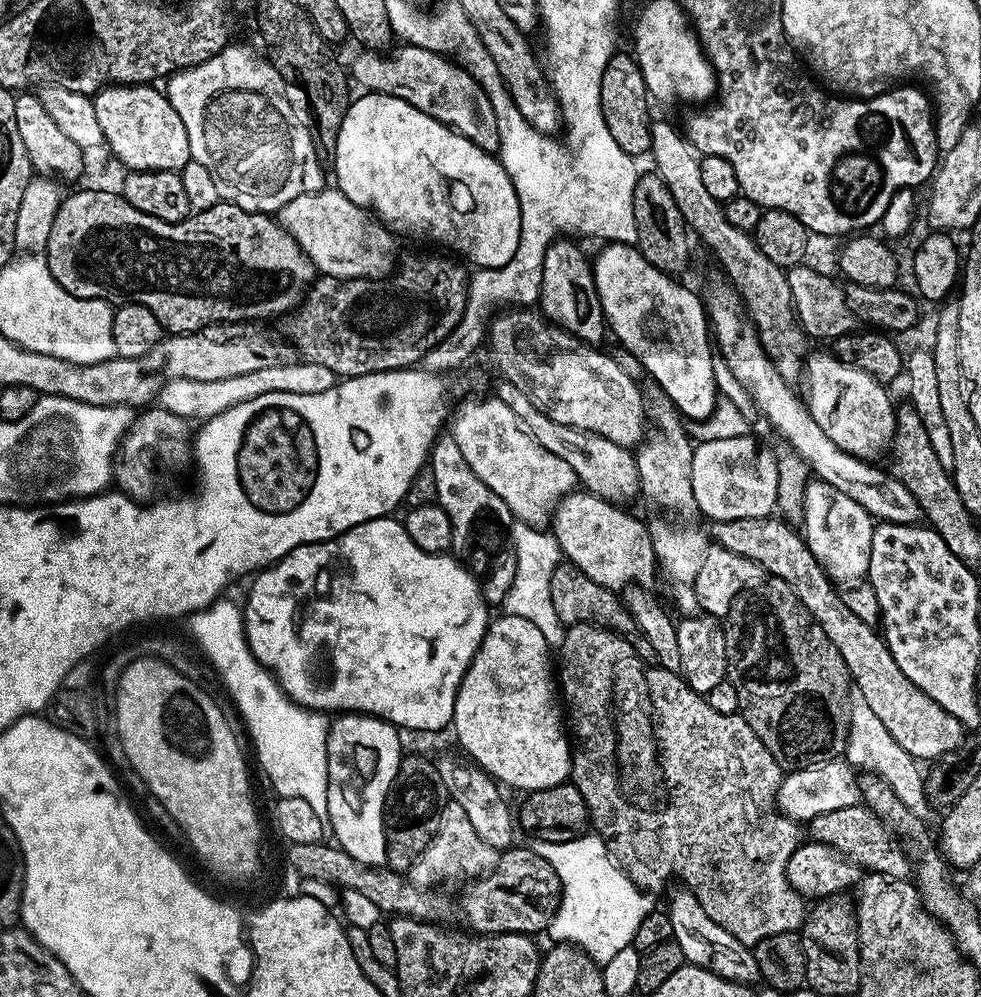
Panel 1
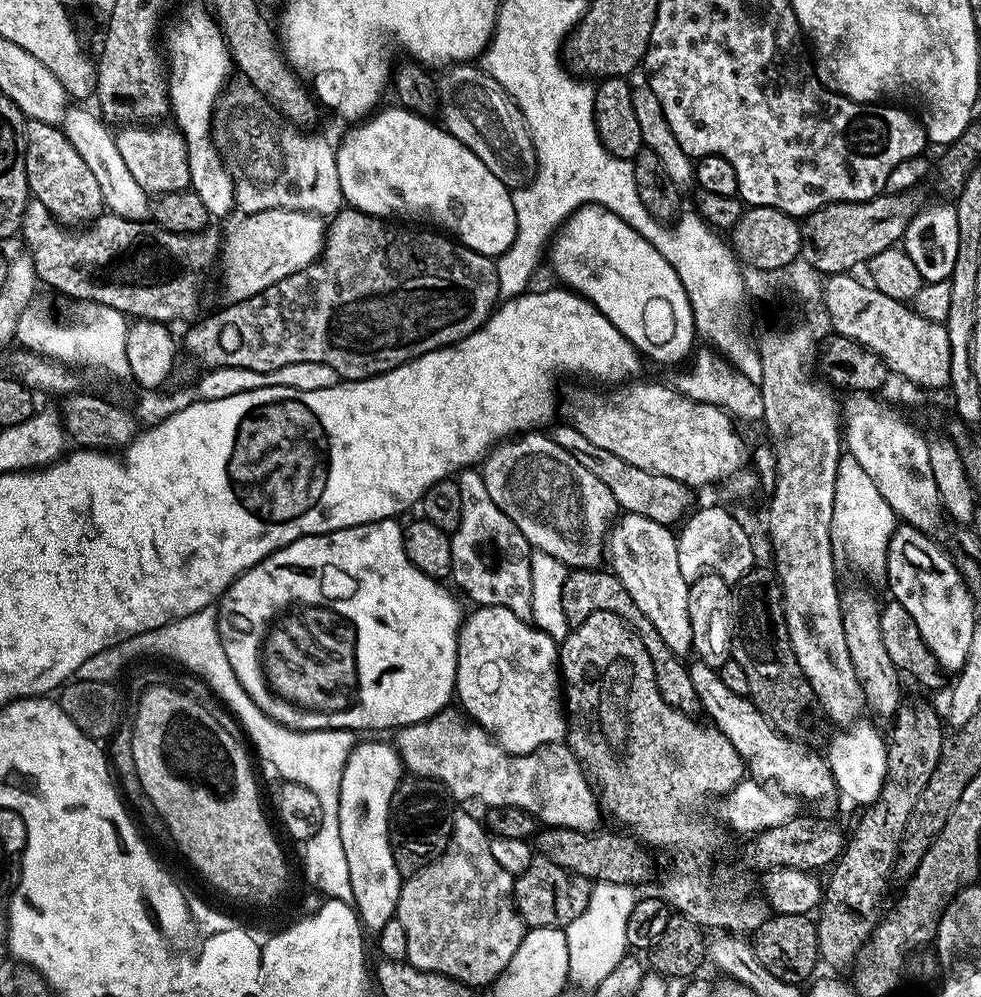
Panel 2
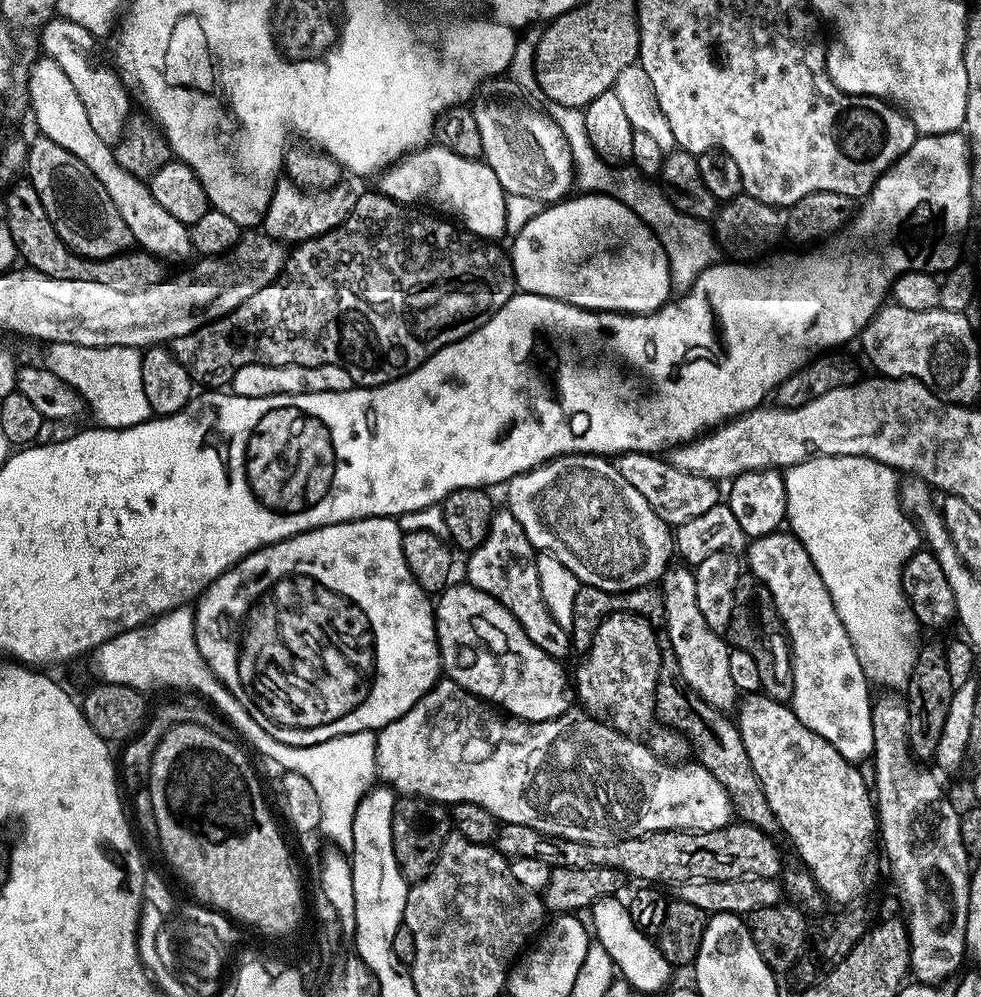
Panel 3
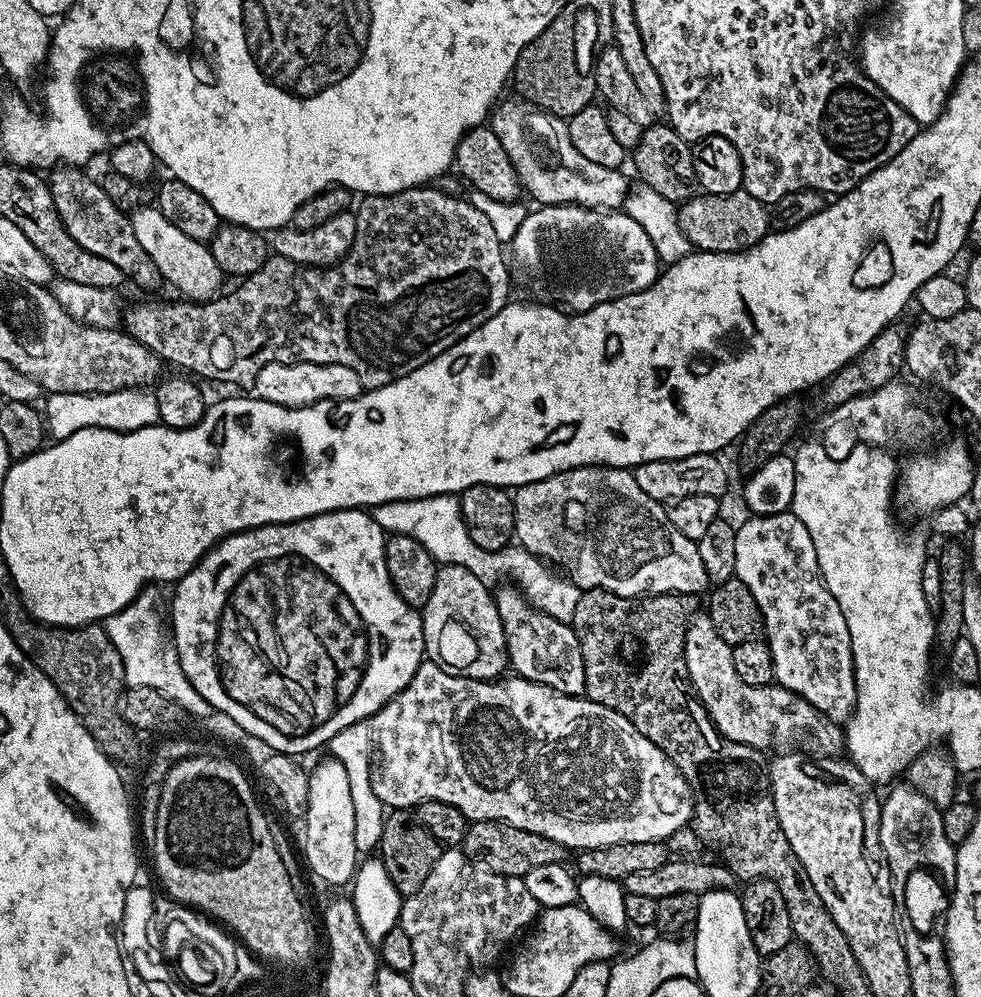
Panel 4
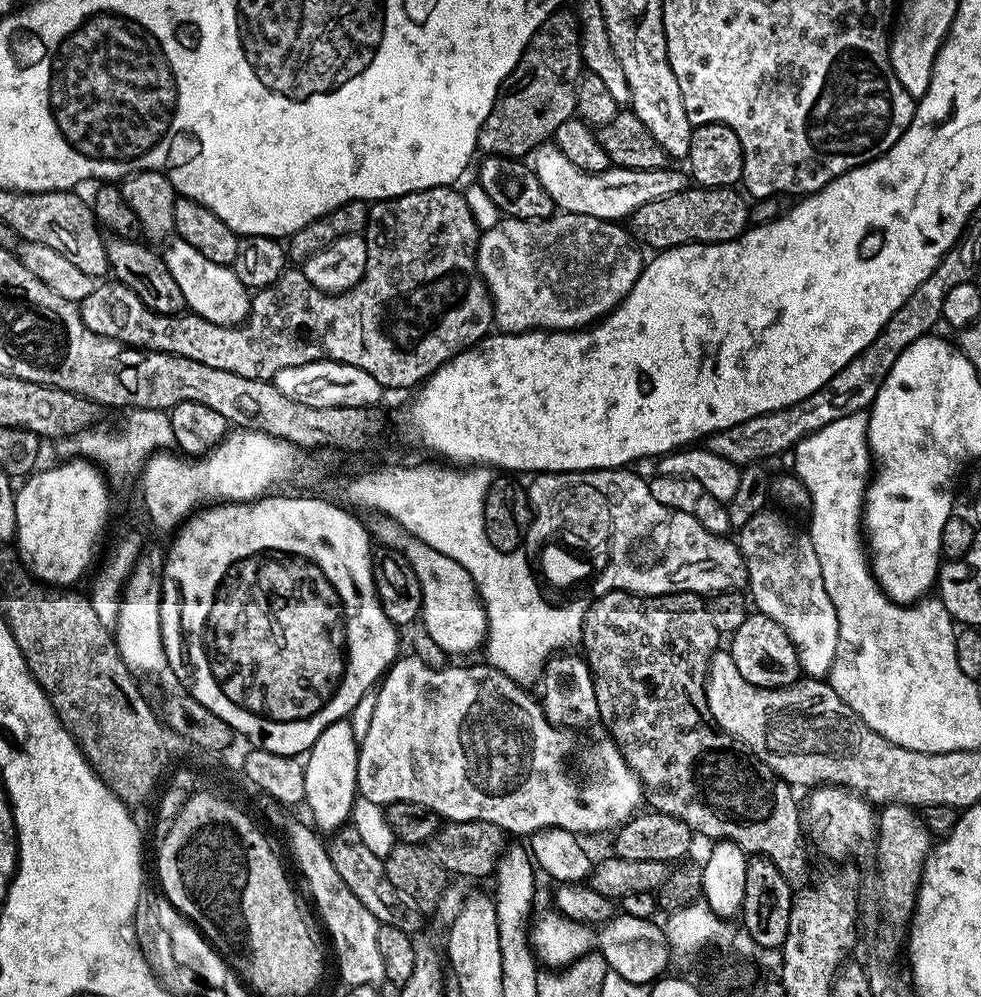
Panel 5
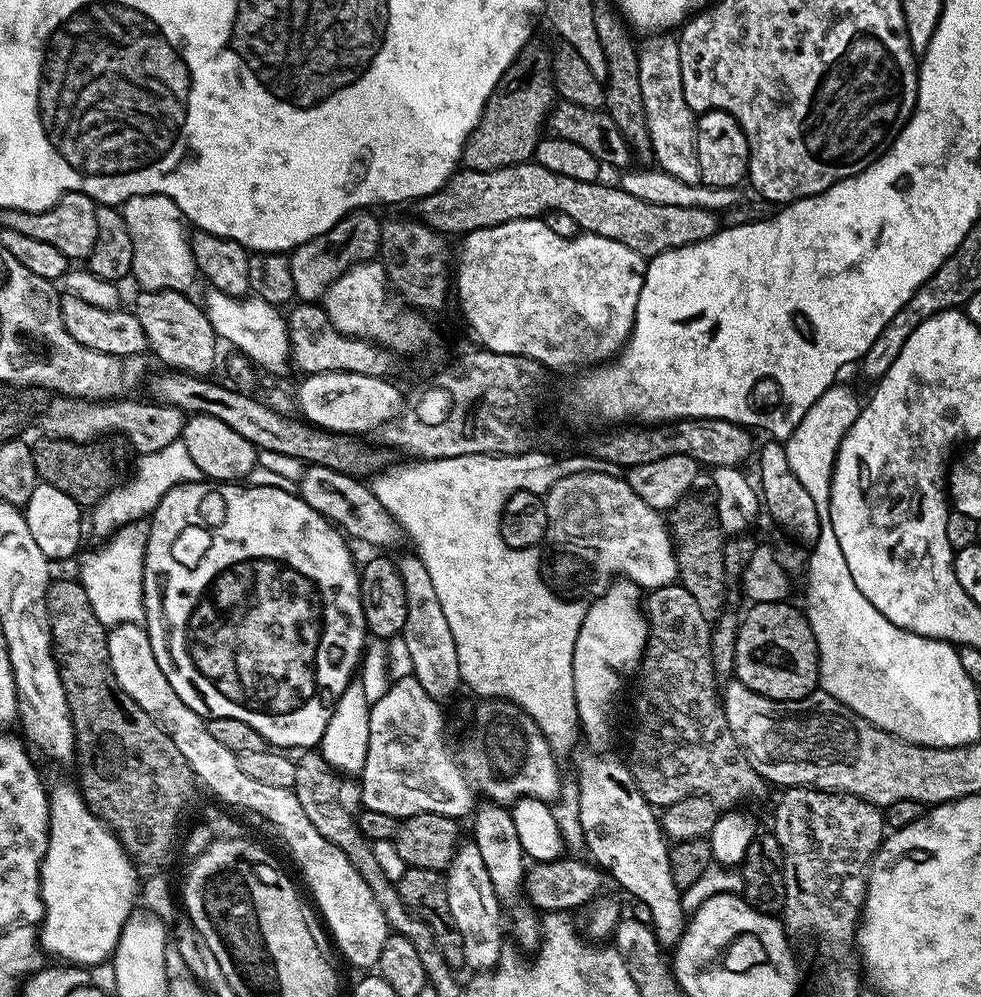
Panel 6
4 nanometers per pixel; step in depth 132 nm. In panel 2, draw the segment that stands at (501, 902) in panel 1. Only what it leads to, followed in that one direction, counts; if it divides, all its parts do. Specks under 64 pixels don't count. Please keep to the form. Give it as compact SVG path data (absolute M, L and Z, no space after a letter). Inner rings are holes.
M536 854L532 861L515 877L512 899L516 912L528 928L567 928L582 910L586 910L590 895L590 882L585 876L576 876L562 866Z

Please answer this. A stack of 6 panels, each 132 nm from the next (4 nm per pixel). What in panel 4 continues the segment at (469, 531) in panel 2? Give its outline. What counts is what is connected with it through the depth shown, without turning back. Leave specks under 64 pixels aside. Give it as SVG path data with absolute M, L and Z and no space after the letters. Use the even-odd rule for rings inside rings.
M508 582L505 588L495 589L494 599L502 618L511 671L524 680L532 680L555 692L584 696L586 670L582 666L582 646L578 646L571 623L550 618L550 614L538 610L512 582Z

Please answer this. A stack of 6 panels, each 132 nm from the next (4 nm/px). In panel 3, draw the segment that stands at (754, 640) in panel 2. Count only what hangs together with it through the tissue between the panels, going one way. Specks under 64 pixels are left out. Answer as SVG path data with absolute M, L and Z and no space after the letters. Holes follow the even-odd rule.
M741 579L740 585L736 588L736 598L732 605L732 617L728 623L726 636L735 647L746 650L746 654L750 654L754 662L758 662L761 689L774 700L791 701L792 653L784 631L784 623L780 621L776 607L772 605L770 590L759 580Z

